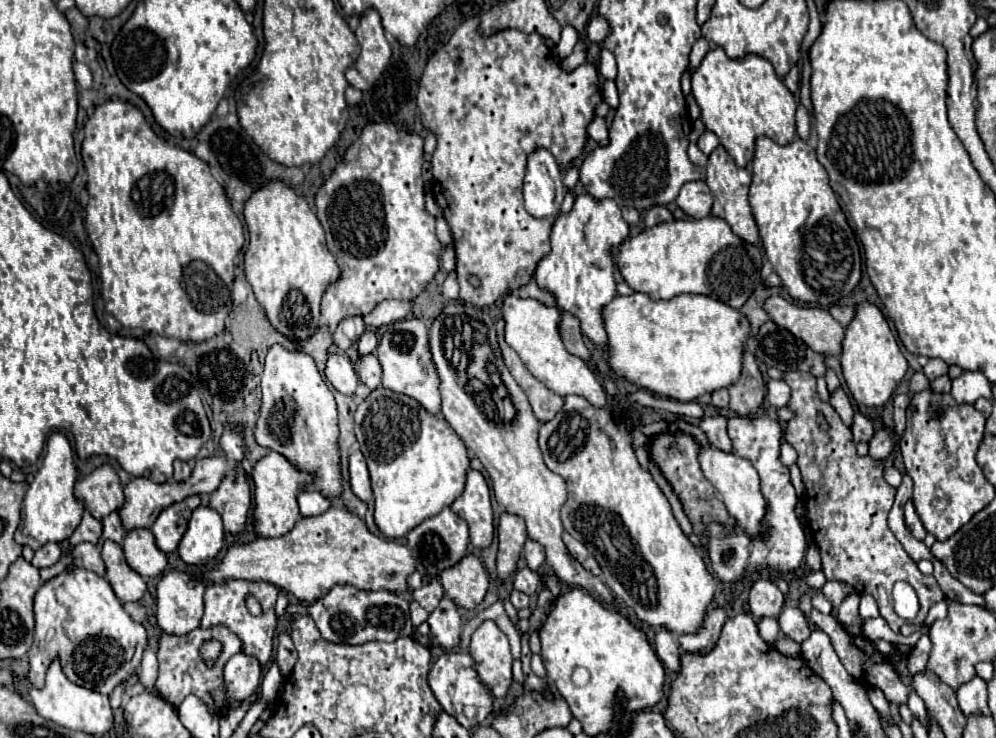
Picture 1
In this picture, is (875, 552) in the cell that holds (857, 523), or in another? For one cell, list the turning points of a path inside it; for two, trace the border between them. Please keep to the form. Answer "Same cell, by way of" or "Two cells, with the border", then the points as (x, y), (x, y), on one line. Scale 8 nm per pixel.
Same cell, by way of (863, 536)

